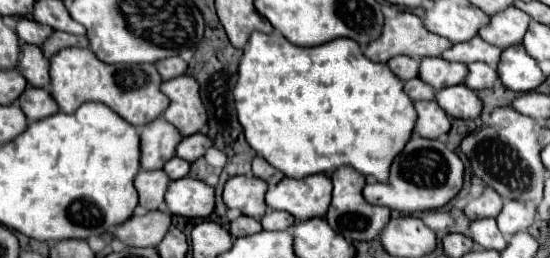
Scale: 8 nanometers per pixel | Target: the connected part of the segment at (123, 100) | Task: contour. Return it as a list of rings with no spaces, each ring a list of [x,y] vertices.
[[[66,47],[50,57],[50,95],[58,103],[58,109],[72,113],[84,101],[98,101],[108,105],[124,121],[134,127],[142,127],[168,107],[166,95],[160,91],[160,75],[150,63],[108,65],[102,63],[90,49]]]

